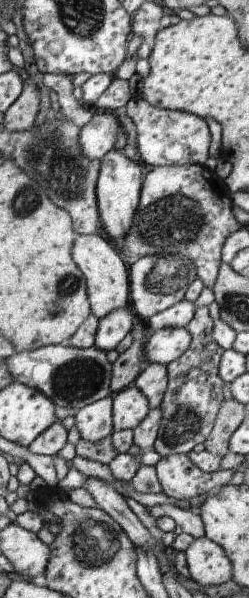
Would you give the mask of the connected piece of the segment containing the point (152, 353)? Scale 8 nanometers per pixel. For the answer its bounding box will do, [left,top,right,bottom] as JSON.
[144,327,192,366]

